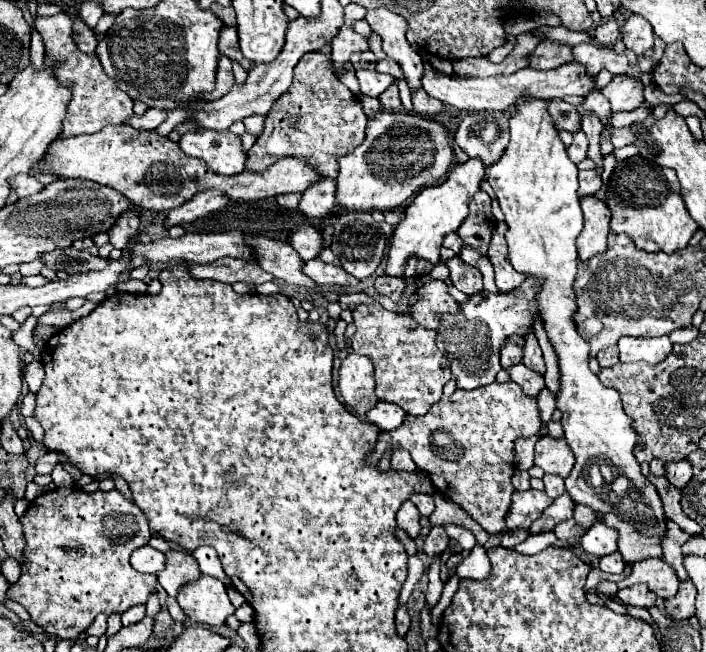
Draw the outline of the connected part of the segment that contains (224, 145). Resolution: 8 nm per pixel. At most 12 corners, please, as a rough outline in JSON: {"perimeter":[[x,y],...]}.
{"perimeter":[[188,131],[178,145],[218,175],[244,171],[240,137]]}

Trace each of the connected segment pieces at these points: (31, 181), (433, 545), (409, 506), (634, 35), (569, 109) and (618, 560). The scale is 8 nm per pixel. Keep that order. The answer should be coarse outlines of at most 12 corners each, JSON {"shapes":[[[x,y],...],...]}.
{"shapes":[[[32,173],[10,179],[18,197],[32,197],[44,189]],[[432,527],[424,537],[424,553],[436,557],[448,545],[444,527]],[[404,501],[396,523],[412,539],[420,535],[420,513],[412,501]],[[630,15],[622,27],[626,49],[644,55],[654,45],[652,25]],[[562,99],[548,101],[556,129],[580,129],[574,105]],[[616,551],[600,557],[600,569],[620,575],[624,571],[624,559]]]}

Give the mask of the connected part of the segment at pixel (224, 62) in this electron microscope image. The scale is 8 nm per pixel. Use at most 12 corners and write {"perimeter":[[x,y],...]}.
{"perimeter":[[220,55],[216,89],[200,95],[200,99],[214,101],[232,89],[232,61]]}

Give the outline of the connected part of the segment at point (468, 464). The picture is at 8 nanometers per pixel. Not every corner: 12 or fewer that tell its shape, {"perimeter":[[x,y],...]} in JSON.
{"perimeter":[[512,381],[442,397],[378,437],[488,533],[504,531],[514,441],[542,427]]}

